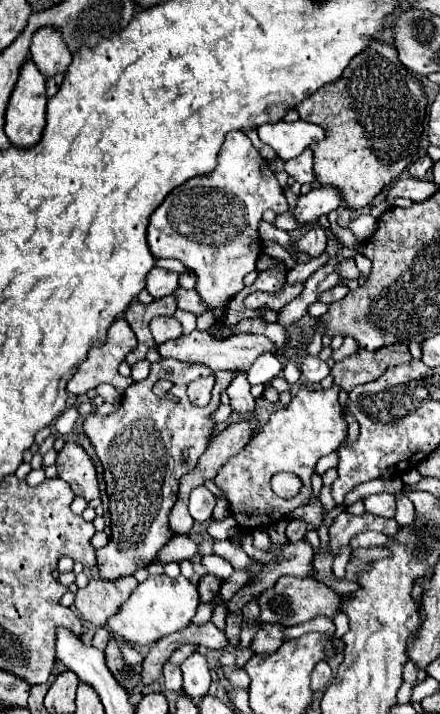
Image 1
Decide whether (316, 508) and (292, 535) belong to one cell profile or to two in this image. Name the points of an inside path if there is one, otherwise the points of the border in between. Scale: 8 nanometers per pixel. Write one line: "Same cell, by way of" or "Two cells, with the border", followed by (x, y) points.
Two cells, with the border (290, 519), (301, 518), (301, 520), (308, 522), (309, 524), (311, 524), (311, 526), (314, 526), (316, 529)

